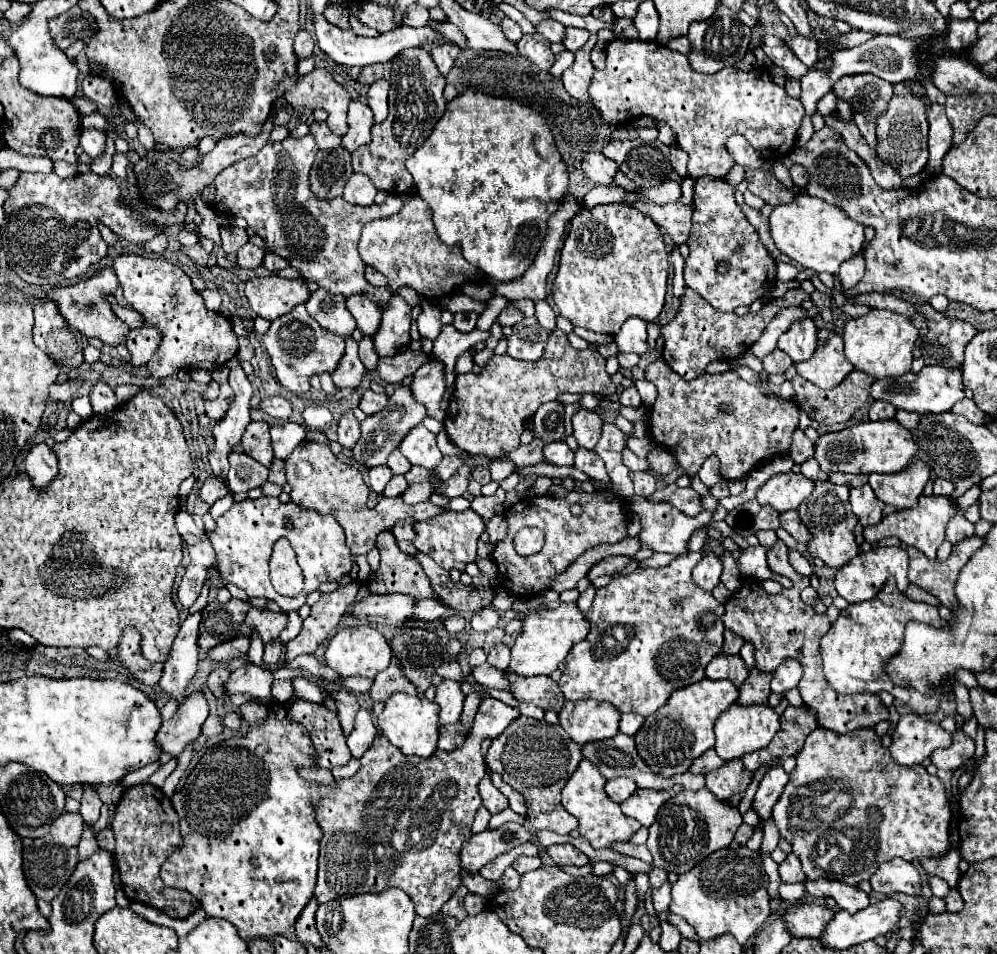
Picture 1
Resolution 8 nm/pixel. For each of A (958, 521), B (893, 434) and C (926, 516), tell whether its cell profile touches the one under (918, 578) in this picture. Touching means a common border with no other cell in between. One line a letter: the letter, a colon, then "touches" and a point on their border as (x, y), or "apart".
A: touches (964, 538)
B: apart
C: touches (920, 551)

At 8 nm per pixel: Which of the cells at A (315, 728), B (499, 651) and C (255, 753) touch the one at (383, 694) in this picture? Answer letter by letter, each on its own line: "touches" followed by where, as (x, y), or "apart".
A: apart
B: apart
C: apart

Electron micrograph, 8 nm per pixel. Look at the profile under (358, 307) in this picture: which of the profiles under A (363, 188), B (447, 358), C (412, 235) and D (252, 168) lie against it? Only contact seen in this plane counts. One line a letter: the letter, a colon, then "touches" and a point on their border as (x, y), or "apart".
A: apart
B: apart
C: apart
D: touches (367, 298)

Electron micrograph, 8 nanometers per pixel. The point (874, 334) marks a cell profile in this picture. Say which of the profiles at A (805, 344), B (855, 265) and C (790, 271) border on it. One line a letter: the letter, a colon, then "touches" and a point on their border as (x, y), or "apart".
A: apart
B: apart
C: apart

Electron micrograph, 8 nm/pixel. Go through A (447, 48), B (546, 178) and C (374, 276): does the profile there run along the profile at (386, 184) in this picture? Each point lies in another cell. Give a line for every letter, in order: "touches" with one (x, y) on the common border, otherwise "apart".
A: touches (436, 64)
B: touches (420, 147)
C: apart

